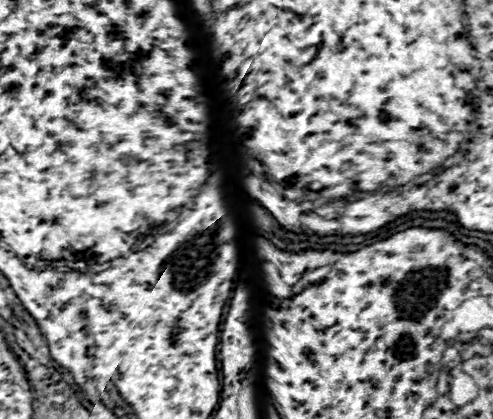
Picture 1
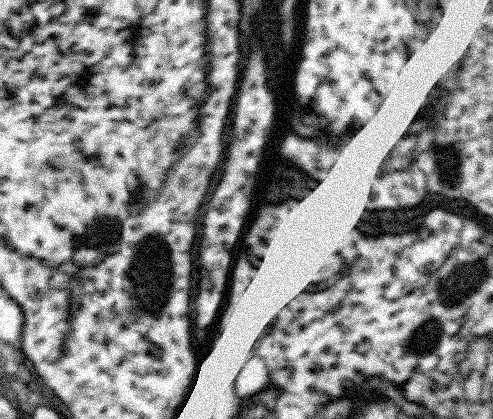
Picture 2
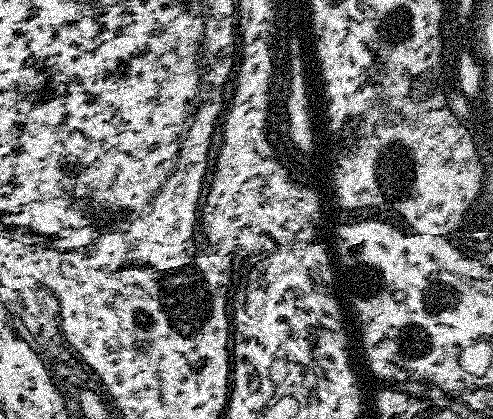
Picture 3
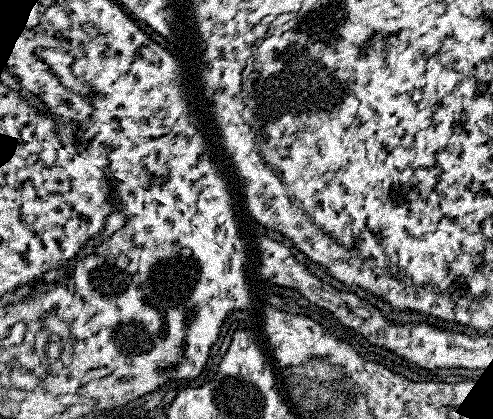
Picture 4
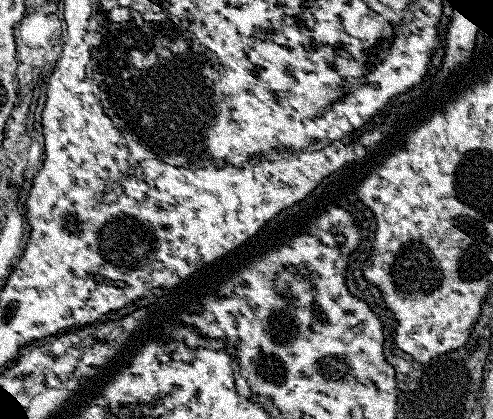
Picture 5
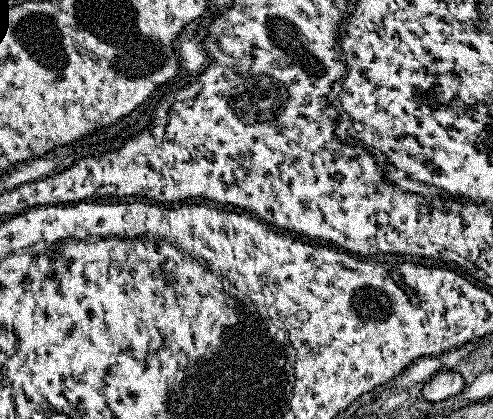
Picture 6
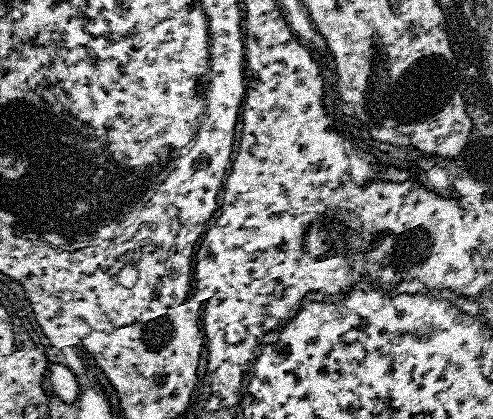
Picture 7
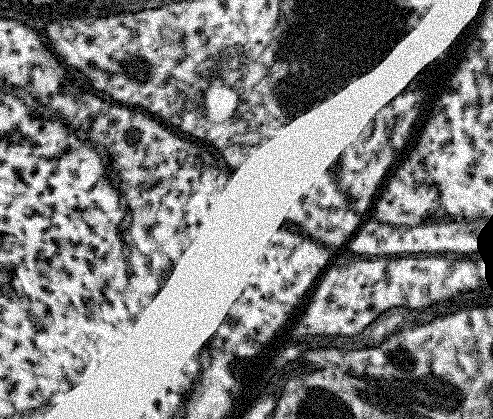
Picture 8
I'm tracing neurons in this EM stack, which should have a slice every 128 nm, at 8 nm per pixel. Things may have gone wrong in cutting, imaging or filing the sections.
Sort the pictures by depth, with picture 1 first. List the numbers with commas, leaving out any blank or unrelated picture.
1, 2, 3, 4, 5, 6, 7, 8

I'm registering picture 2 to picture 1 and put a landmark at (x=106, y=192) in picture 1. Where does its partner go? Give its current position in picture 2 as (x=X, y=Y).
(x=83, y=181)

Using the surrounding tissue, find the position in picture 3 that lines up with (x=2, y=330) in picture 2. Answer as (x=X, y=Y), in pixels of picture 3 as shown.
(x=38, y=309)

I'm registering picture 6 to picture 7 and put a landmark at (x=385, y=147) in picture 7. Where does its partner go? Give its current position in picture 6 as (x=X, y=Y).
(x=170, y=56)

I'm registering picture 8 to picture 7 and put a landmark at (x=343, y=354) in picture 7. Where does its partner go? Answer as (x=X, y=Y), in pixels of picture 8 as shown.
(x=59, y=233)

